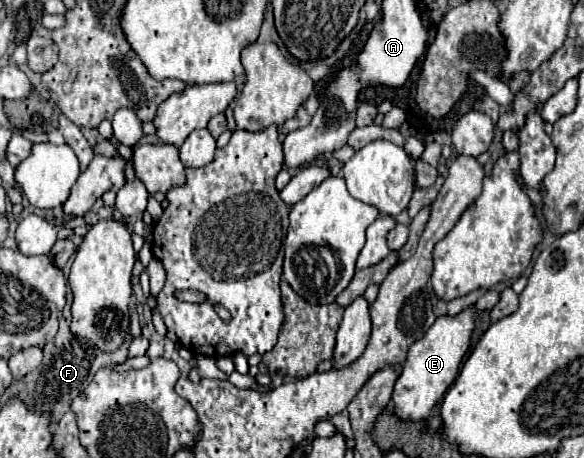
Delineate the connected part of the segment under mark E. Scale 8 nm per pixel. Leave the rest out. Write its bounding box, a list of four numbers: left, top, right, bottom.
[393,305,479,421]

